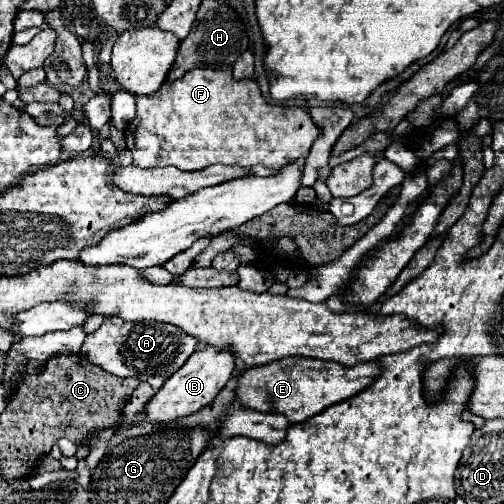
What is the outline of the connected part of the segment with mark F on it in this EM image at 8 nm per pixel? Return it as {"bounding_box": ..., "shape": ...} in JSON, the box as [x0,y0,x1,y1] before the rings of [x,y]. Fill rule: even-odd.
{"bounding_box":[128,67,318,171],"shape":[[[232,67],[192,69],[182,79],[164,83],[154,95],[136,97],[136,119],[128,125],[128,149],[136,167],[174,165],[200,171],[214,163],[280,169],[306,157],[318,137],[302,107],[268,103],[254,79],[234,79]]]}

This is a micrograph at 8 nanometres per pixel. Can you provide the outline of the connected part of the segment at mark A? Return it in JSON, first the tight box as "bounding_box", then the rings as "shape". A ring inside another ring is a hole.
{"bounding_box":[82,317,198,391],"shape":[[[106,317],[102,327],[90,333],[84,339],[82,355],[88,357],[90,363],[98,365],[106,373],[116,377],[136,377],[138,381],[148,381],[156,391],[164,385],[176,369],[180,369],[188,357],[196,351],[198,339],[182,333],[182,329],[158,321],[142,321],[142,323],[128,323],[120,317]]]}

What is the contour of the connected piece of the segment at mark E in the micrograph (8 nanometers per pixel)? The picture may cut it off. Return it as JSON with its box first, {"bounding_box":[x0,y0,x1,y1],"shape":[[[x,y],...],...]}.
{"bounding_box":[236,357,382,423],"shape":[[[290,357],[262,367],[246,369],[238,377],[236,395],[242,407],[256,409],[260,413],[282,413],[288,417],[290,423],[302,423],[322,413],[326,407],[358,395],[360,391],[370,387],[372,381],[380,377],[380,373],[382,373],[380,361],[368,361],[368,363],[358,363],[354,367],[344,367],[334,361]]]}

